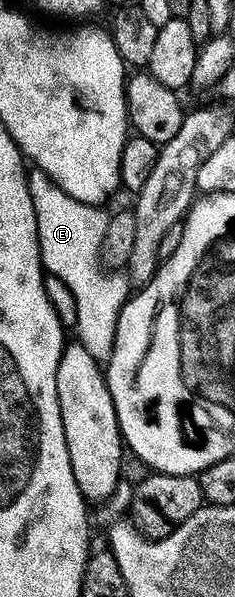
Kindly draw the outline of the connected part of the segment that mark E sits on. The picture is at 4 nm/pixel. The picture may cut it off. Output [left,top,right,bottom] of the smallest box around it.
[28,168,132,364]

